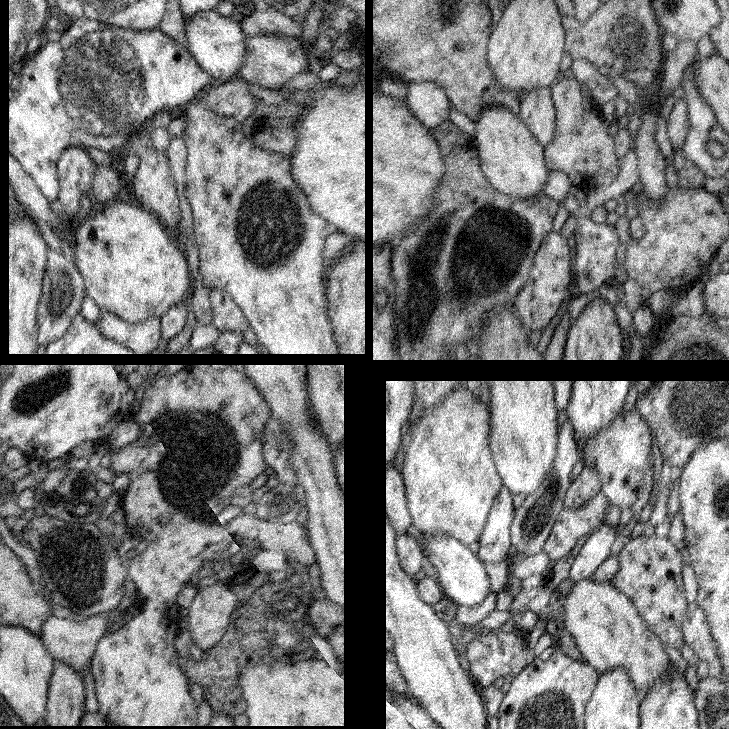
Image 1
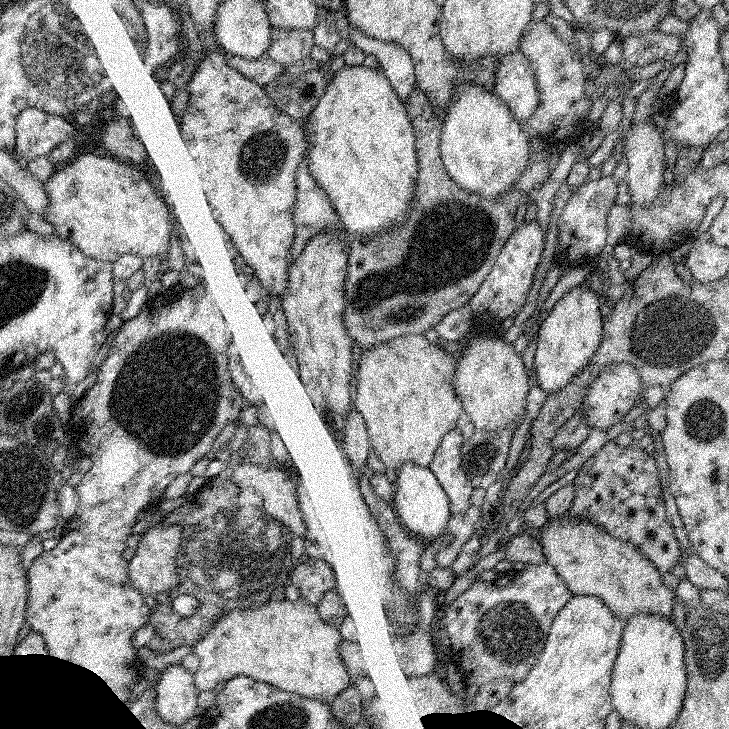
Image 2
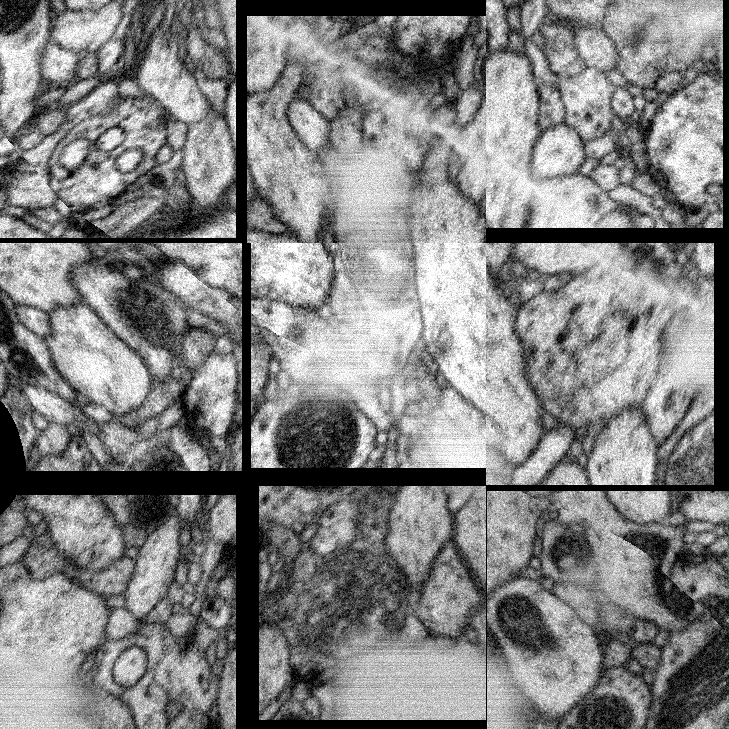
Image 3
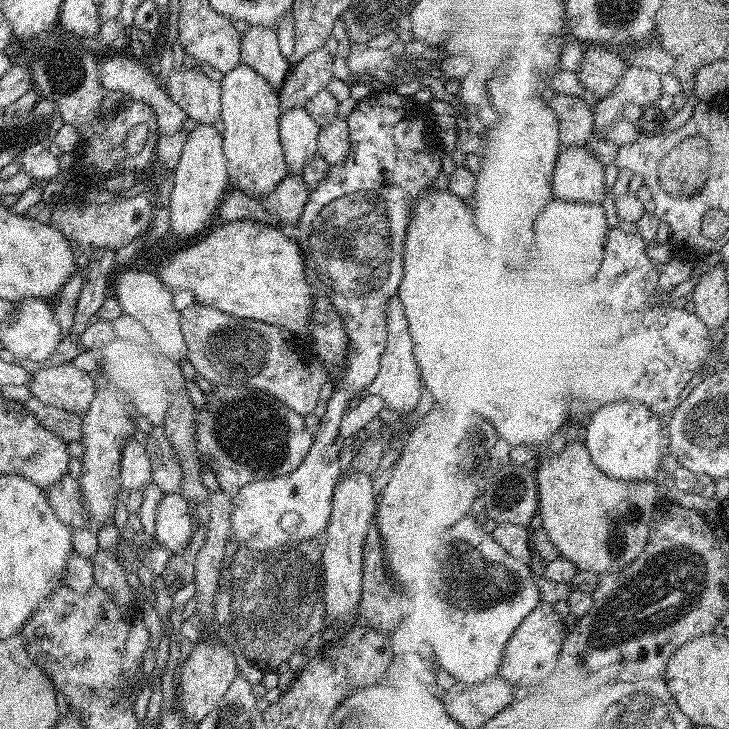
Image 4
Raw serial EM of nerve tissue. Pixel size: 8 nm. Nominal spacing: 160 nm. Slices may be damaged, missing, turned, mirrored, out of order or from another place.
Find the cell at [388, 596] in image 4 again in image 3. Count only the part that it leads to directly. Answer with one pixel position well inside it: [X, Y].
[451, 592]

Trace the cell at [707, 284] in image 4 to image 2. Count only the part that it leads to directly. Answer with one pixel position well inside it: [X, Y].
[645, 171]

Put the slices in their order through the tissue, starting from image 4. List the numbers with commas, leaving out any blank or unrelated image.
4, 3, 2, 1

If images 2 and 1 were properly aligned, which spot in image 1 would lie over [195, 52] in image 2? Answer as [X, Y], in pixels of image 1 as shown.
[187, 85]

